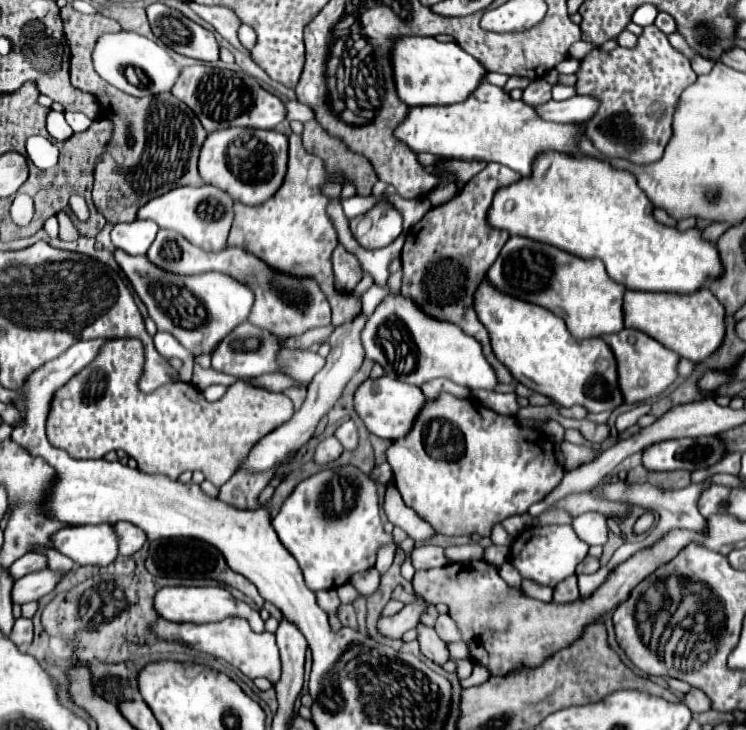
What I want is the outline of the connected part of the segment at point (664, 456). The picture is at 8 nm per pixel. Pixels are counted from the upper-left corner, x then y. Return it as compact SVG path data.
M719 435L669 439L647 447L643 451L643 465L651 471L695 471L719 463L725 453L727 445Z

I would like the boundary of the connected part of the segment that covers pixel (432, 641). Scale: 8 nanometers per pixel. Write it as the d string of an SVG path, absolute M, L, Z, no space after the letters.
M423 623L417 627L419 631L419 645L421 645L421 653L431 659L437 665L445 665L449 661L449 649L447 643L439 639L439 635L435 633L433 627L425 627Z

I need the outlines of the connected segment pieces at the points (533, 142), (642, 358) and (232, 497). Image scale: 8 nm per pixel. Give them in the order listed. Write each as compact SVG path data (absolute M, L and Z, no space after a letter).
M481 83L461 105L447 107L411 107L407 119L395 129L395 137L405 141L415 153L433 153L449 159L479 159L511 167L523 177L531 175L533 163L541 153L559 151L565 155L583 155L579 141L585 137L585 125L543 121L535 107L515 101L501 87Z
M623 329L619 333L607 335L603 341L607 341L617 359L619 385L627 405L637 405L651 397L657 397L665 391L665 387L669 387L679 377L677 365L681 357L639 329Z
M275 469L259 475L247 475L247 473L235 473L221 489L217 499L221 501L235 501L237 509L257 509L259 507L259 495L271 481Z

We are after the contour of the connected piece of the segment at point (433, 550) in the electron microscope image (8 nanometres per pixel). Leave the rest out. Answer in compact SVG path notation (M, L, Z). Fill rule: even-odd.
M417 545L411 551L411 563L415 569L431 569L447 565L447 557L437 545Z

